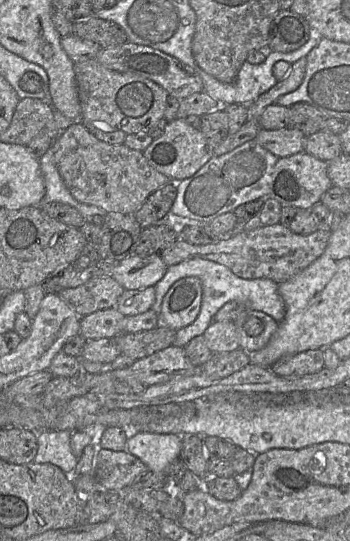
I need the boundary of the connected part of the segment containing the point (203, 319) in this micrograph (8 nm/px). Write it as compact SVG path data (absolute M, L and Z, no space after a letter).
M191 258L167 268L164 277L154 286L156 299L152 309L159 316L164 296L177 280L185 277L200 279L202 284L201 308L198 317L192 324L176 332L176 338L172 344L174 346L184 348L194 337L203 335L219 309L229 301L235 301L243 305L247 310L262 311L278 323L285 317L285 303L278 291L278 283L267 278L243 279L235 275L228 267L202 258Z

